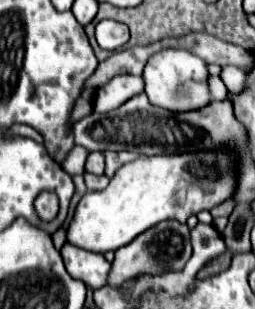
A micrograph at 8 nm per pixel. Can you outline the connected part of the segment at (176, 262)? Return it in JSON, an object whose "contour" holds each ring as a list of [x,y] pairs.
{"contour":[[[164,220],[156,226],[152,226],[148,232],[142,232],[126,248],[116,250],[116,258],[112,262],[112,276],[108,278],[108,284],[120,286],[124,280],[146,274],[146,272],[158,274],[158,272],[166,272],[166,270],[180,270],[188,262],[190,256],[192,256],[192,242],[190,242],[188,224],[178,222],[178,220]]]}

